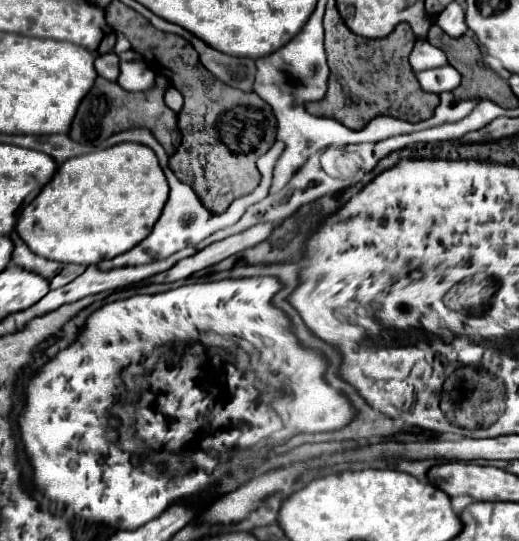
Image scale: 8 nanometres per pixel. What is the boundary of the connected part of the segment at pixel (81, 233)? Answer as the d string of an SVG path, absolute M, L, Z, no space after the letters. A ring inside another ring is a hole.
M123 142L63 162L51 184L47 184L47 188L43 188L43 192L21 212L17 232L35 254L47 256L47 260L89 266L105 258L115 258L145 240L159 220L167 196L169 184L155 152L137 142Z

